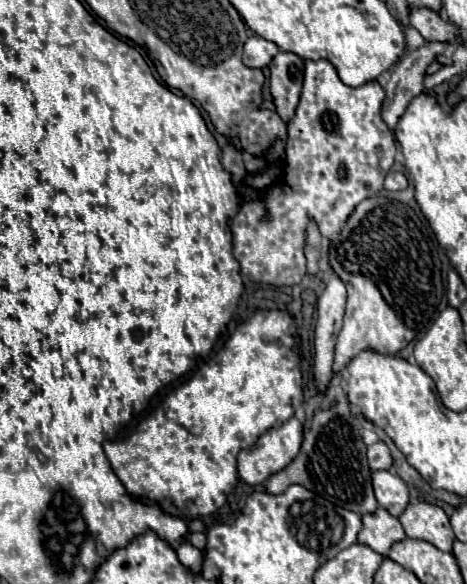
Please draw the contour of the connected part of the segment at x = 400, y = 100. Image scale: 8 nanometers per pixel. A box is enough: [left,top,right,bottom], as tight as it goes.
[382,42,448,130]

